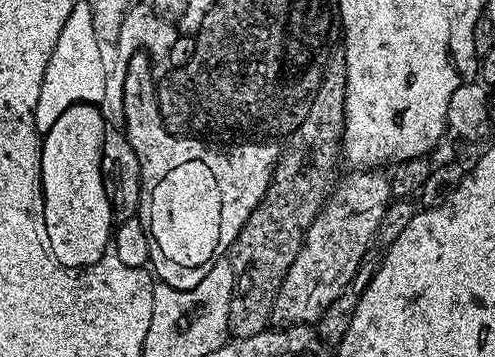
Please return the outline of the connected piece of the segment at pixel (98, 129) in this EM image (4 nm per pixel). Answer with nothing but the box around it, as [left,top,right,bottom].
[41,103,114,272]

